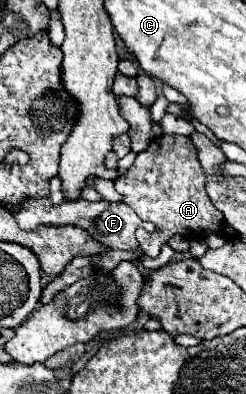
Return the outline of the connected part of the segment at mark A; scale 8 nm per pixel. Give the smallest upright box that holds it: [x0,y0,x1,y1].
[115,135,223,243]

